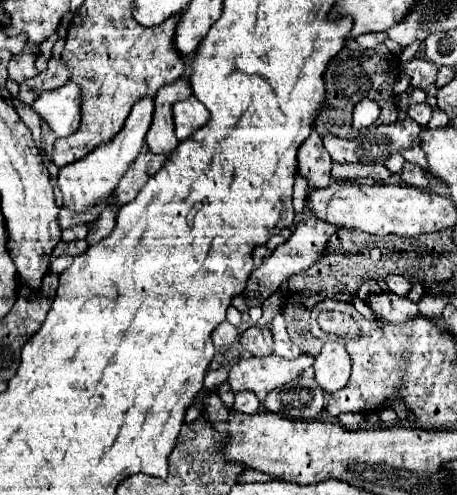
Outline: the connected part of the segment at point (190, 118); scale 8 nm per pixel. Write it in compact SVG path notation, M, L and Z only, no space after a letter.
M191 96L189 100L177 102L173 106L173 118L175 118L177 138L187 140L193 132L197 132L197 128L209 122L209 112L195 96Z

